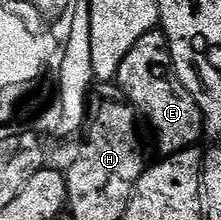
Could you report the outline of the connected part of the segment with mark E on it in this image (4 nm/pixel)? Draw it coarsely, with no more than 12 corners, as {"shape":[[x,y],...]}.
{"shape":[[165,32],[144,34],[116,84],[159,157],[203,139]]}

